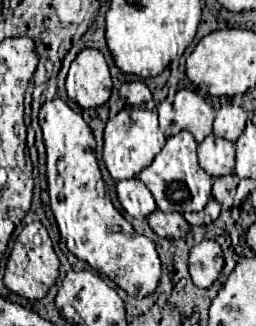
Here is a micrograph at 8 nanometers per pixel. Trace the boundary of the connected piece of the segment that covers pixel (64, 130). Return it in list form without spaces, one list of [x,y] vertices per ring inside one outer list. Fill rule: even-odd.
[[[59,97],[41,107],[39,125],[47,147],[51,209],[67,249],[99,273],[105,273],[131,297],[143,299],[151,295],[161,279],[161,261],[155,243],[145,235],[139,235],[105,193],[105,183],[95,157],[95,137],[89,125]]]

